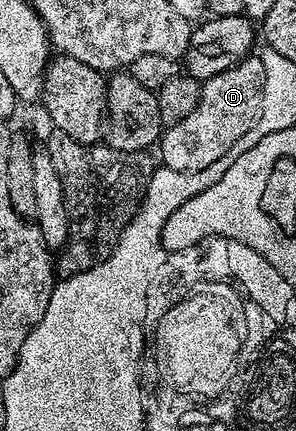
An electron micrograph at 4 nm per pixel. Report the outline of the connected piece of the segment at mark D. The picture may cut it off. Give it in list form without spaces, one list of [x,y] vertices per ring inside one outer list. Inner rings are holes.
[[[258,55],[244,57],[232,67],[228,67],[228,71],[220,71],[218,75],[212,75],[212,79],[201,82],[196,107],[192,107],[192,111],[188,111],[188,115],[184,115],[180,123],[169,126],[160,138],[161,164],[172,171],[204,171],[204,167],[219,159],[220,155],[228,150],[228,147],[232,146],[232,143],[235,143],[256,119],[262,87],[264,87],[264,66]]]

